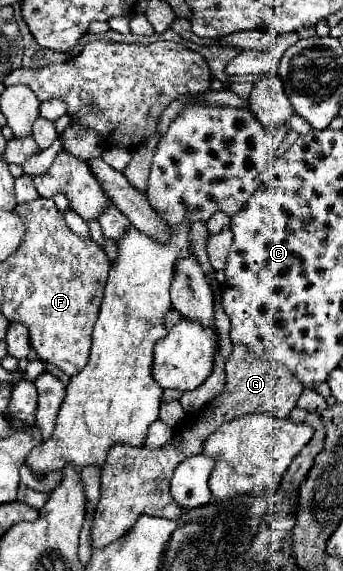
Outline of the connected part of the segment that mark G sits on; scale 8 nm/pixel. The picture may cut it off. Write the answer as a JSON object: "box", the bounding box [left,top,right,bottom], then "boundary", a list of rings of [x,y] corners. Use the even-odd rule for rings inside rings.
{"box":[91,345,303,547],"boundary":[[[243,345],[233,347],[233,353],[225,363],[225,371],[227,371],[227,391],[213,399],[199,415],[189,415],[179,425],[179,431],[167,445],[159,449],[149,449],[145,445],[131,447],[123,443],[111,447],[101,475],[101,499],[95,511],[93,523],[95,529],[91,529],[93,547],[105,547],[107,543],[119,539],[123,533],[131,529],[131,525],[137,521],[141,513],[165,519],[179,517],[183,509],[175,503],[175,499],[169,493],[169,479],[175,467],[183,459],[201,453],[203,441],[225,421],[249,413],[269,413],[275,417],[289,417],[289,411],[295,407],[303,391],[301,383],[287,371],[287,367],[279,363],[261,361]]]}

